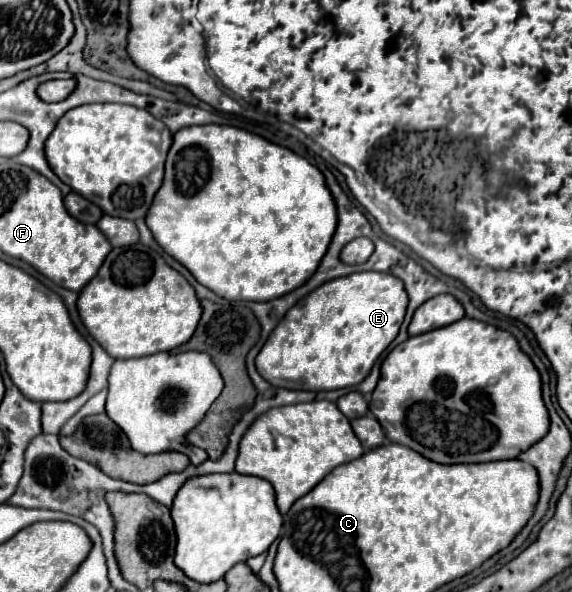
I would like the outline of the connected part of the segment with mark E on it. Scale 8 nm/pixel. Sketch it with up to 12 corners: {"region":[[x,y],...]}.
{"region":[[326,281],[256,355],[270,385],[358,385],[398,335],[406,291]]}

